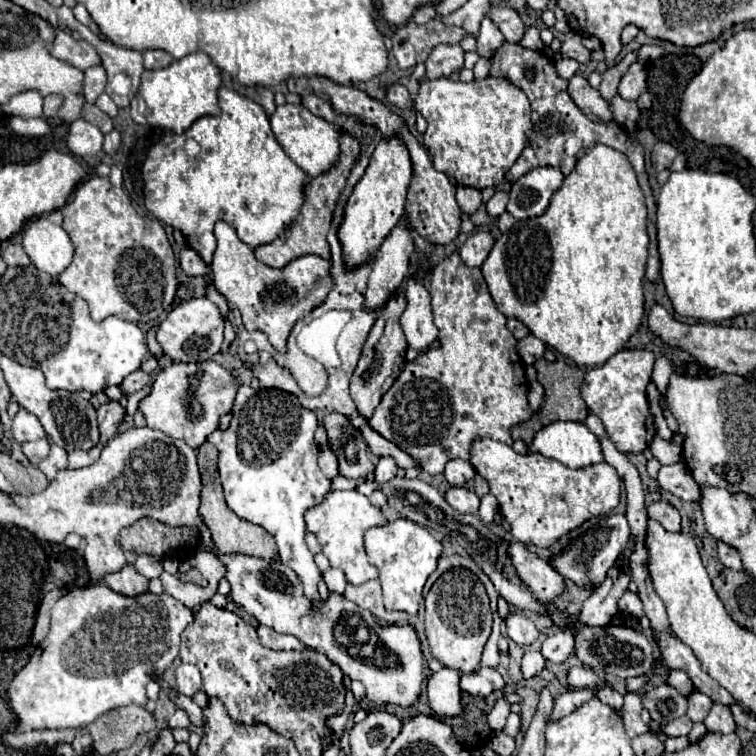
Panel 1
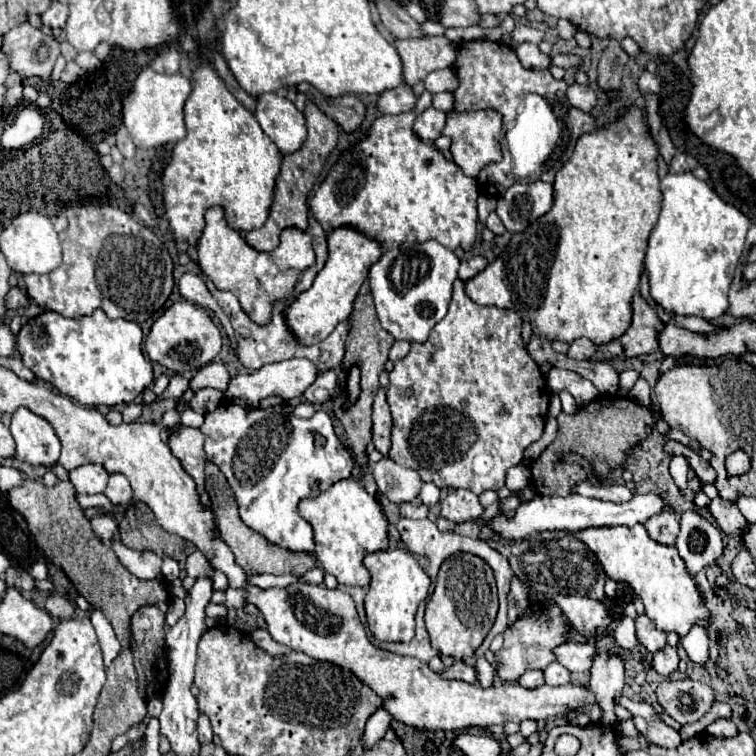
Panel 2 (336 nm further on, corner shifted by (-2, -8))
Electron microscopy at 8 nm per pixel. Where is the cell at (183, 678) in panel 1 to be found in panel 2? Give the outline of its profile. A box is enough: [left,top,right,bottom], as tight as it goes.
[197,712,213,742]

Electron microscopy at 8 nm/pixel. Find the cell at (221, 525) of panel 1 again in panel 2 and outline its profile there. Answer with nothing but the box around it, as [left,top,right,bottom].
[205,462,315,574]

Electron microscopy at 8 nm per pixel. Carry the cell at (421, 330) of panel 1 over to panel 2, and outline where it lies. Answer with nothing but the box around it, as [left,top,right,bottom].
[369,240,459,342]

